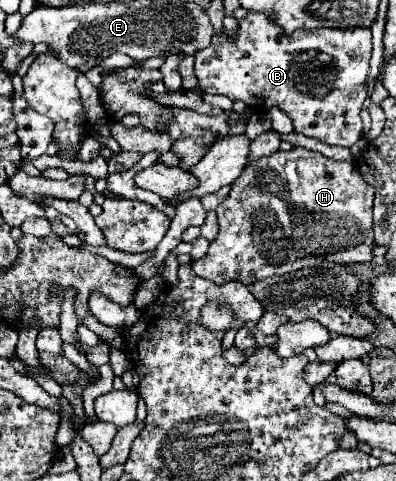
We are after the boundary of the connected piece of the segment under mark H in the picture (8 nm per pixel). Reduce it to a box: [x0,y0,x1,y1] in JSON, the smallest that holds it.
[193,147,373,285]

